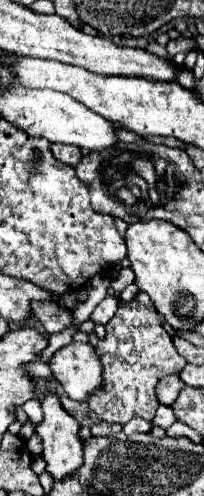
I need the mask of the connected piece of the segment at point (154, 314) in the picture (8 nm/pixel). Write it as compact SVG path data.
M138 291L130 303L120 303L116 315L106 325L106 335L96 345L102 363L102 389L90 395L88 407L108 423L128 423L132 417L154 419L158 409L156 385L160 377L180 373L186 359L172 345L172 337L162 327L162 315L154 309L150 297Z

